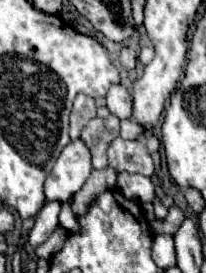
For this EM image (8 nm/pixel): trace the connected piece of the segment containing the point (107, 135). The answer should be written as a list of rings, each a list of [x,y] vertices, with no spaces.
[[[93,118],[87,122],[87,126],[81,130],[81,140],[91,148],[91,162],[93,168],[105,168],[107,166],[107,146],[113,138],[119,136],[119,118]]]

